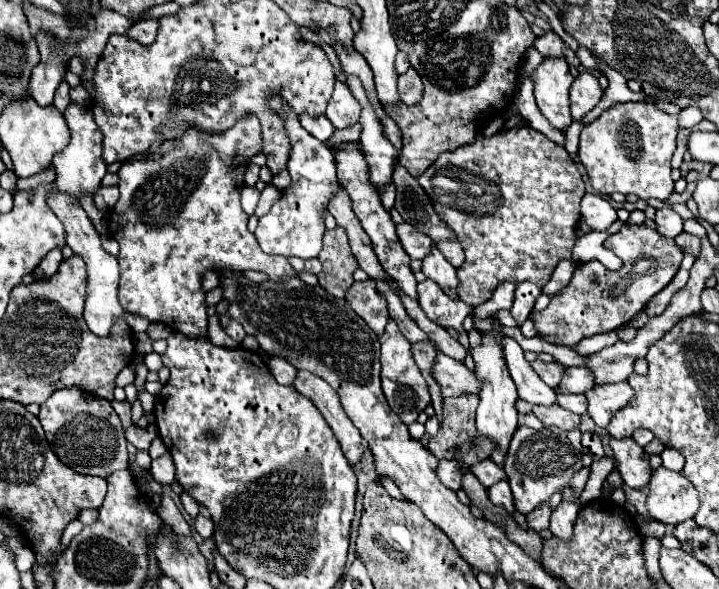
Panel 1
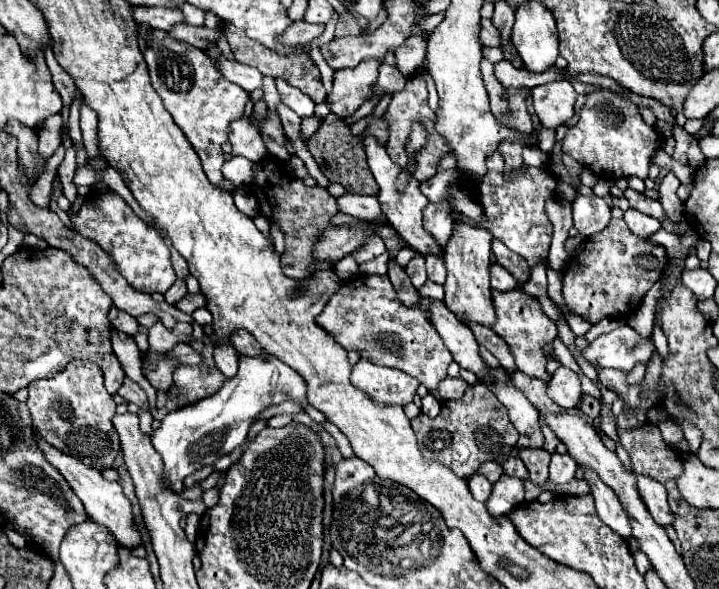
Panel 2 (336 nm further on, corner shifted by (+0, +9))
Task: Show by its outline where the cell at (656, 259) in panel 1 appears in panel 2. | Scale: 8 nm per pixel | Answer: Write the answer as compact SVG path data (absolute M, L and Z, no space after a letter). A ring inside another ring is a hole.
M612 218L610 224L590 236L580 254L574 254L564 272L564 302L570 312L582 316L590 324L602 318L624 320L632 316L642 302L642 296L664 276L666 270L664 246L634 236L624 218Z

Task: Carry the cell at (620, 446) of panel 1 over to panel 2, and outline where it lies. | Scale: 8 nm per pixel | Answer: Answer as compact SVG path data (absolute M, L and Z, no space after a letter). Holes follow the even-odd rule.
M636 476L636 486L638 486L642 502L646 504L652 518L660 526L668 526L672 522L672 512L670 512L668 502L666 502L666 498L668 498L666 486L650 476Z

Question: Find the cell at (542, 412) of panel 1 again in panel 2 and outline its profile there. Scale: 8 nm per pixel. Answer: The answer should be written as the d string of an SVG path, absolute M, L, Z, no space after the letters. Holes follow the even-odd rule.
M448 376L448 378L442 380L442 384L438 386L438 390L432 392L432 394L438 400L450 400L450 398L462 398L464 392L470 390L470 388L472 388L472 384L468 384L464 378L460 378L460 376L456 376L456 378Z

